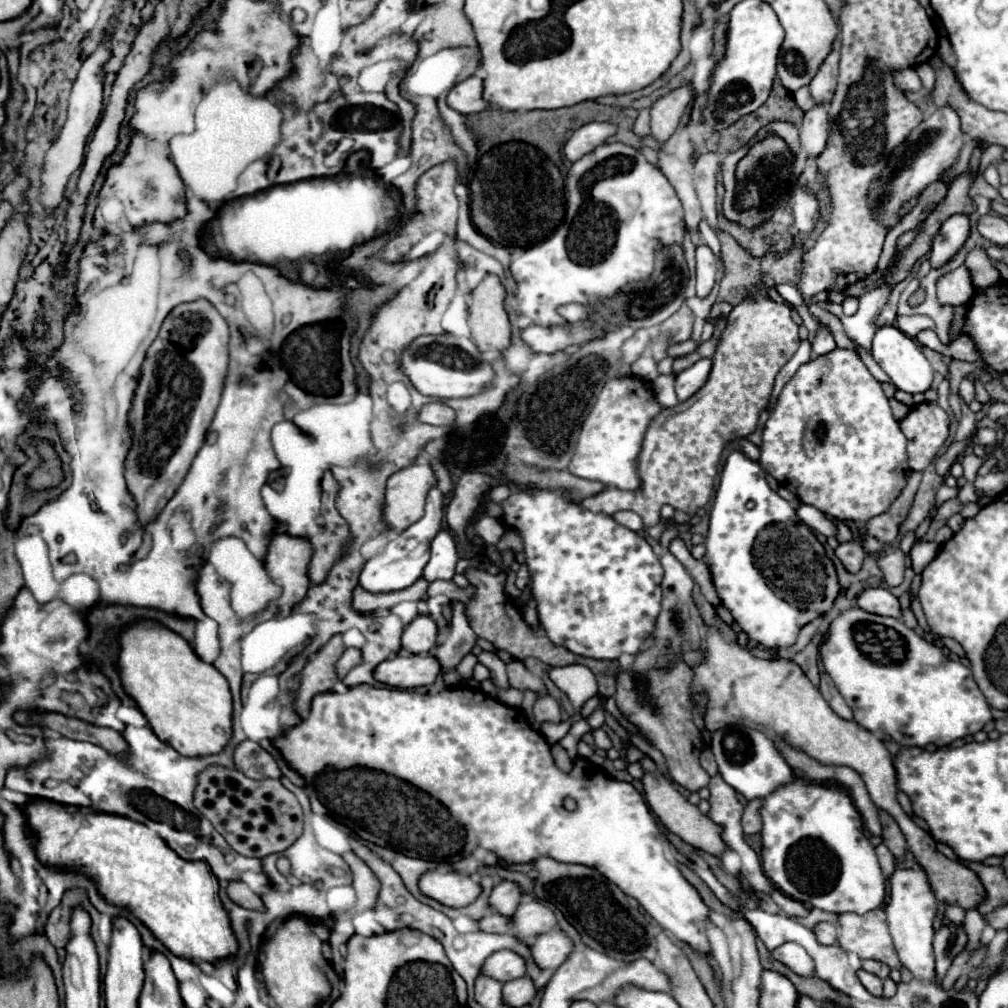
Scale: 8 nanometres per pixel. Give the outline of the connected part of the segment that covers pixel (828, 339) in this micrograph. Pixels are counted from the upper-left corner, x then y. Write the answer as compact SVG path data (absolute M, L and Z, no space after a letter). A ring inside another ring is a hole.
M820 328L820 330L816 332L814 342L812 342L812 352L814 352L814 356L826 354L826 352L830 352L830 350L834 350L834 348L836 348L836 342L834 342L832 332L830 332L828 328Z

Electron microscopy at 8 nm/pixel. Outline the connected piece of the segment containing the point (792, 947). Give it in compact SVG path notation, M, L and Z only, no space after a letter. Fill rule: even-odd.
M786 942L786 944L778 946L776 950L772 950L772 956L774 956L774 960L782 962L798 976L812 976L814 974L814 962L806 954L806 950L794 942Z

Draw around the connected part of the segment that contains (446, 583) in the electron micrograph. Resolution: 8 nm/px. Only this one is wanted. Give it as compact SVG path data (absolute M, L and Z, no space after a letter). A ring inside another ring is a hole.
M434 580L428 584L428 590L426 590L426 596L424 598L430 598L430 596L448 596L448 598L458 598L458 600L468 600L472 596L472 590L468 588L466 592L458 592L458 588L454 588L454 584L450 580Z

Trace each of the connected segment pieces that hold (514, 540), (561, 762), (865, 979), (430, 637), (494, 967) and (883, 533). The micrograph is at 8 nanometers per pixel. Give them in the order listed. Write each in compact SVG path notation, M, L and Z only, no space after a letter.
M510 530L498 540L498 546L496 546L500 552L504 552L504 550L512 550L514 554L516 552L520 552L522 550L522 542L518 540L518 534L512 534Z
M556 742L556 744L552 744L552 756L554 756L554 760L556 760L556 764L558 764L558 768L562 768L564 772L568 772L570 770L570 766L572 766L572 760L570 760L570 756L568 756L568 752Z
M858 970L858 978L862 982L862 986L872 994L872 996L882 996L882 980L866 970Z
M416 616L402 634L402 648L410 654L426 654L438 644L438 626L432 616Z
M506 950L506 952L494 952L484 962L480 974L504 984L504 982L510 982L510 980L516 980L516 978L524 976L524 970L526 970L524 960L518 954Z
M912 472L906 488L896 498L896 502L890 506L890 510L884 512L882 516L876 516L876 518L870 518L868 522L864 522L864 528L866 528L868 536L874 536L874 538L878 538L880 542L886 542L886 544L896 540L898 528L906 520L908 510L910 510L912 500L914 500L914 494L920 486L920 478L922 478L920 472Z

